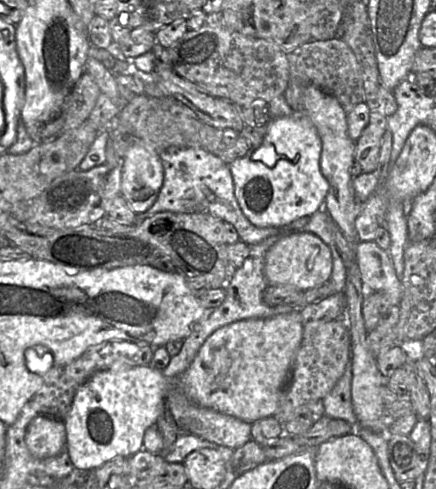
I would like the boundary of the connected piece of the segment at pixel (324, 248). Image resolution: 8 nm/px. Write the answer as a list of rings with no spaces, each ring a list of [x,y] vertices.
[[[292,232],[268,237],[273,243],[265,256],[264,274],[269,285],[287,285],[302,291],[317,288],[330,280],[332,255],[329,247],[309,232]]]

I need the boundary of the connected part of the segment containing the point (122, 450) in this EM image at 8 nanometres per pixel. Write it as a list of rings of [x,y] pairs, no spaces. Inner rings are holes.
[[[113,365],[93,374],[75,393],[71,408],[64,419],[66,448],[77,470],[96,469],[117,456],[130,457],[143,449],[145,430],[156,423],[168,391],[168,380],[162,370],[152,365]]]

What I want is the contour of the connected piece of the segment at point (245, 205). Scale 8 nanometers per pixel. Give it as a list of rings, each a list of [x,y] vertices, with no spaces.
[[[303,113],[271,118],[266,127],[262,143],[251,147],[244,157],[234,160],[229,169],[236,200],[246,218],[259,228],[283,228],[298,219],[313,215],[324,206],[329,185],[320,169],[322,141],[314,124]]]

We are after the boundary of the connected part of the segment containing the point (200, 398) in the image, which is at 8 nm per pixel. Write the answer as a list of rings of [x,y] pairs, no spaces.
[[[300,310],[225,325],[200,347],[179,382],[195,404],[247,423],[273,416],[287,387],[303,337]]]

